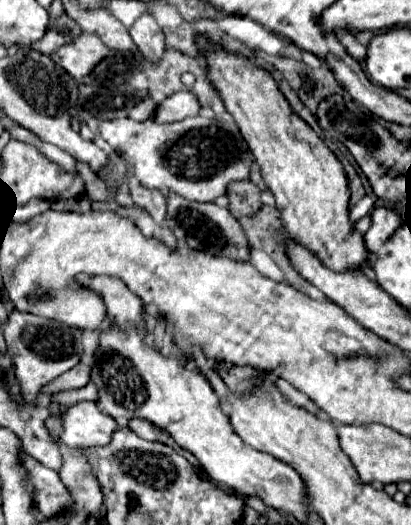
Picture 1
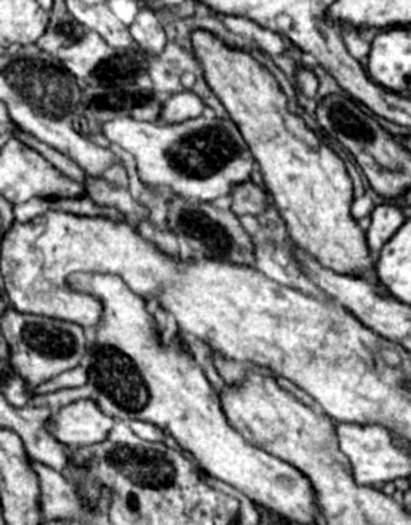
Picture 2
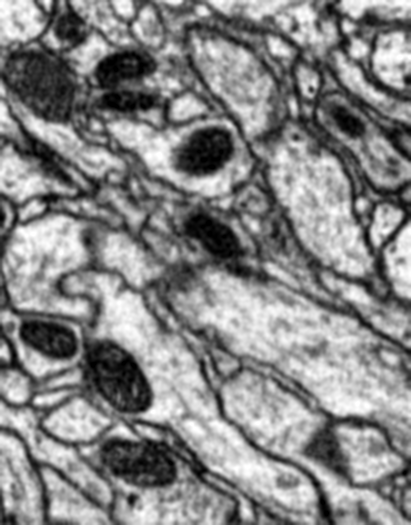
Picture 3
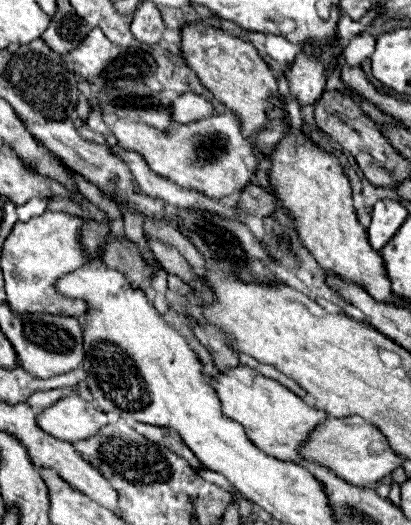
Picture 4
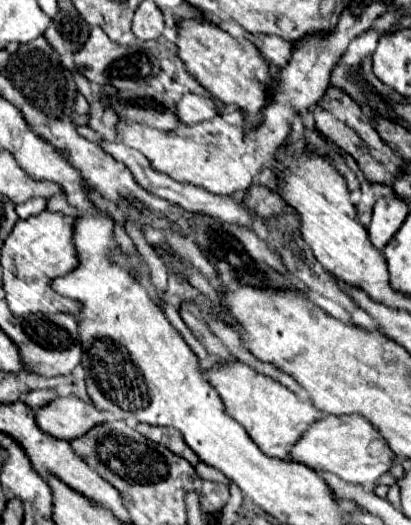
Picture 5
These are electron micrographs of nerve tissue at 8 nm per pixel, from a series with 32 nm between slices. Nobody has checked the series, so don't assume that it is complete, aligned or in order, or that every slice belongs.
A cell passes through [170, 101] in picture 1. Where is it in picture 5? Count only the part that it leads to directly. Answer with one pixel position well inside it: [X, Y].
[193, 108]

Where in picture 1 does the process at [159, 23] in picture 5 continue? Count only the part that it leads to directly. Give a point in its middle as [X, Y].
[147, 36]

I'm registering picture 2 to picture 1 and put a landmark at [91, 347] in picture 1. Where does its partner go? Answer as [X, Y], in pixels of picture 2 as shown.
[91, 347]

